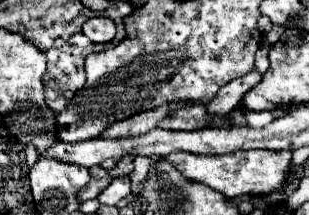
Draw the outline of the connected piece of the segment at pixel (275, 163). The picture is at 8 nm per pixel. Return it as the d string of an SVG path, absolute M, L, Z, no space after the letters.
M251 149L237 151L235 155L187 155L185 151L177 151L175 155L167 155L183 177L191 177L211 189L223 193L227 199L239 195L271 195L285 185L287 171L291 165L291 151L269 151L269 149Z

